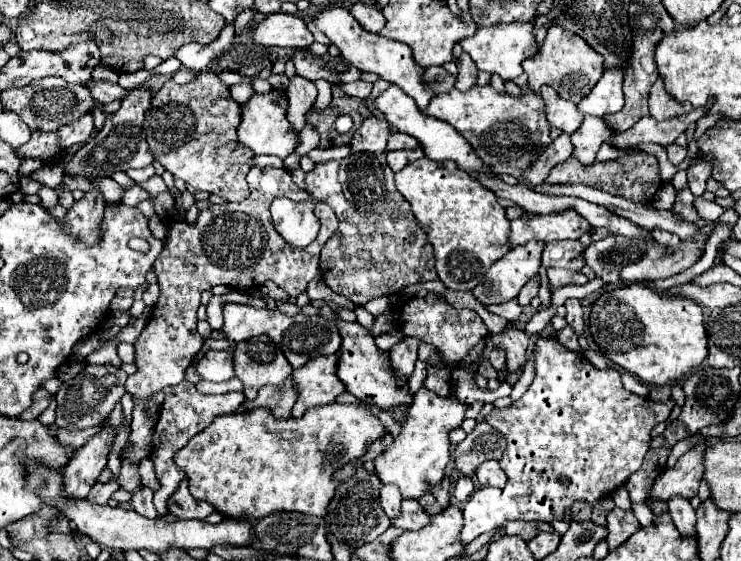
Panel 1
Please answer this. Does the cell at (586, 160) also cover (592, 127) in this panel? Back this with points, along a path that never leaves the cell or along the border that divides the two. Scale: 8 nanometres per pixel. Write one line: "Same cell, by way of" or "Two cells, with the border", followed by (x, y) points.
Same cell, by way of (588, 153)

